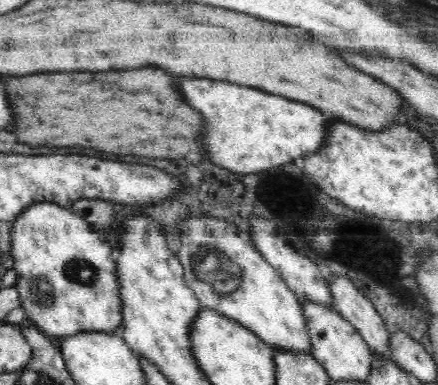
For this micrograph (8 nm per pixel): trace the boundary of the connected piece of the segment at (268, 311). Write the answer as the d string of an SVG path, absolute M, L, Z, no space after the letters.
M191 217L189 220L179 220L178 229L178 233L181 233L181 247L177 256L184 268L184 280L195 292L203 308L218 311L239 322L275 350L312 353L313 346L300 300L256 246L243 237L237 226L213 217Z

